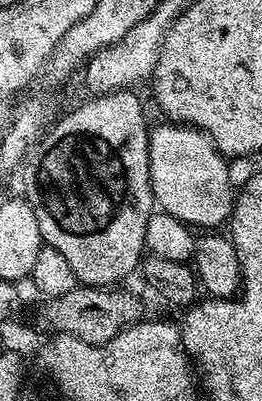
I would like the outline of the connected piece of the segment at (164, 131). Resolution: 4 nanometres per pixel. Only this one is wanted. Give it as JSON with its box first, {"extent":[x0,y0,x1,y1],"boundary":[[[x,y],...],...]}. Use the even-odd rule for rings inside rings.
{"extent":[148,121,234,229],"boundary":[[[162,121],[149,130],[148,170],[153,202],[161,212],[199,229],[216,229],[232,216],[234,188],[228,174],[229,162],[218,152],[208,134],[182,123]]]}

